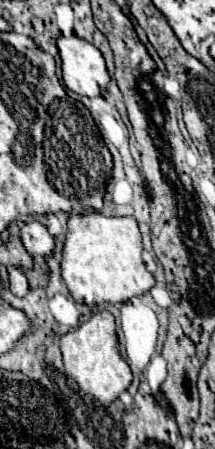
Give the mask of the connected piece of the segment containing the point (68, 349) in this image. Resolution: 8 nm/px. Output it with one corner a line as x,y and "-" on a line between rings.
104,310
100,314
94,314
90,320
80,324
78,328
60,336
60,348
64,356
66,374
80,386
82,392
90,394
104,406
110,406
114,400
118,400
122,392
128,390
132,382
132,372
126,360
120,356
116,322
110,312

